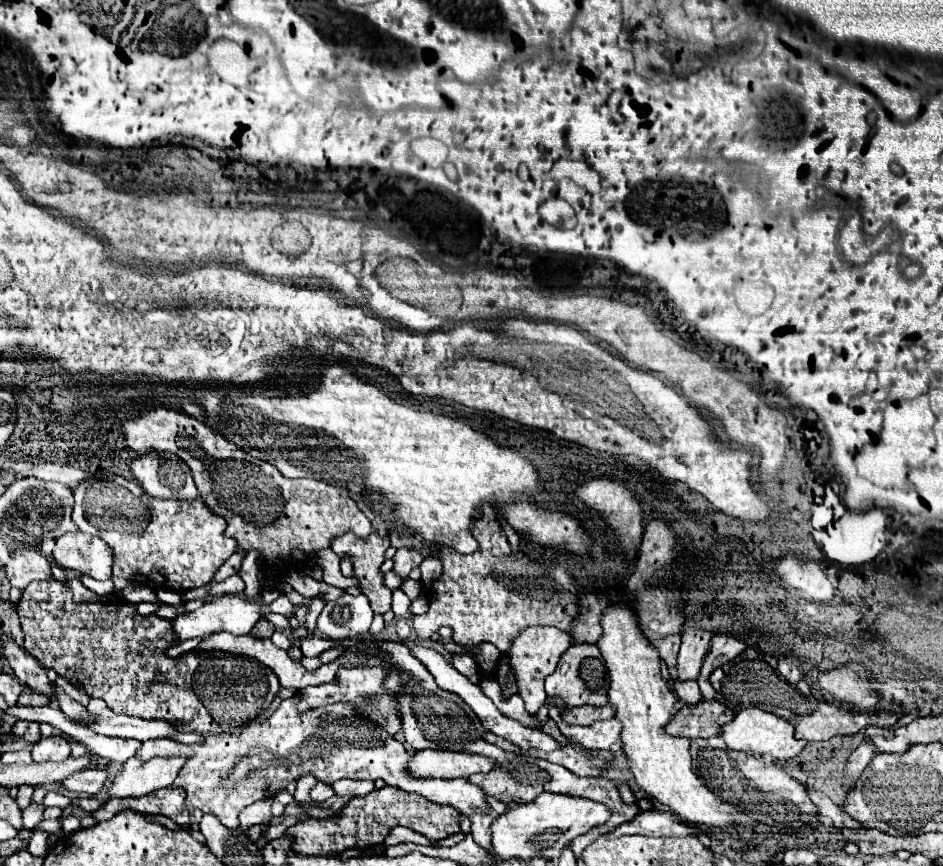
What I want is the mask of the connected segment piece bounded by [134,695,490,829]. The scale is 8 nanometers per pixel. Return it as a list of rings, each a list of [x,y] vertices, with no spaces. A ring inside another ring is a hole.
[[[294,695],[292,699],[282,701],[280,707],[274,711],[274,715],[270,715],[264,723],[244,725],[238,735],[212,735],[212,737],[206,737],[204,745],[182,745],[182,743],[176,743],[172,739],[150,739],[150,741],[144,741],[142,747],[134,755],[136,755],[136,759],[142,759],[142,761],[148,761],[150,757],[186,755],[188,761],[172,785],[186,789],[186,793],[188,793],[186,803],[190,807],[200,809],[202,813],[216,815],[220,819],[220,823],[228,829],[238,827],[238,815],[244,807],[260,801],[260,799],[274,797],[278,791],[286,789],[286,785],[290,781],[300,779],[304,775],[314,775],[326,785],[332,785],[334,781],[344,779],[344,777],[346,779],[370,779],[370,781],[382,779],[388,785],[398,787],[406,793],[418,793],[418,795],[430,799],[432,803],[450,805],[468,817],[472,815],[474,809],[482,809],[486,813],[490,811],[486,801],[484,801],[486,793],[480,787],[468,783],[466,779],[450,779],[450,781],[446,781],[446,779],[414,779],[406,771],[406,763],[410,761],[410,755],[404,749],[404,745],[400,741],[396,741],[394,737],[390,737],[384,729],[374,727],[370,721],[360,721],[356,715],[330,721],[330,713],[354,713],[346,703],[334,703],[332,707],[326,707],[324,709],[326,713],[322,713],[322,715],[316,715],[318,709],[312,709],[312,711],[300,715],[296,711],[298,699],[300,699],[300,695]]]

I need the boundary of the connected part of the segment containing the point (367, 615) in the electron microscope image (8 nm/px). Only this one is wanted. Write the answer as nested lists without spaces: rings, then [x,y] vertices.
[[[344,593],[336,601],[326,603],[324,611],[318,617],[316,633],[328,639],[352,639],[356,635],[364,635],[370,629],[374,611],[366,595],[352,597]]]

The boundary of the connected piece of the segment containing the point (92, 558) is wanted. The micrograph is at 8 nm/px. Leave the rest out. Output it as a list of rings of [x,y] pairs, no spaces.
[[[66,533],[56,541],[54,561],[64,569],[90,575],[98,581],[112,577],[112,551],[106,541],[86,533]]]

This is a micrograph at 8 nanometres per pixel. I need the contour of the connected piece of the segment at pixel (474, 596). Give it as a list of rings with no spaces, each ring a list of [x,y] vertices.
[[[502,545],[498,555],[486,555],[482,549],[462,555],[442,547],[442,575],[426,591],[428,611],[412,619],[420,639],[430,639],[440,627],[454,631],[458,645],[492,643],[506,651],[512,639],[530,625],[552,625],[566,633],[578,617],[578,595],[582,591],[574,577],[562,565],[538,565],[522,551],[510,551]]]

